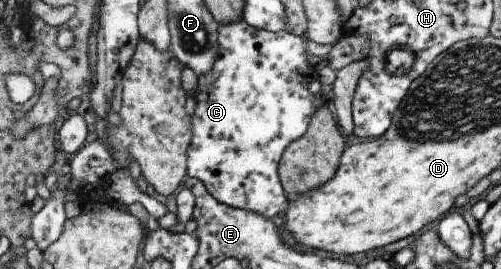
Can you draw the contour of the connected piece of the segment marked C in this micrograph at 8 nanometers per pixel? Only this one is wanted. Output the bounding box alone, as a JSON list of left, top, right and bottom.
[187,19,319,219]

